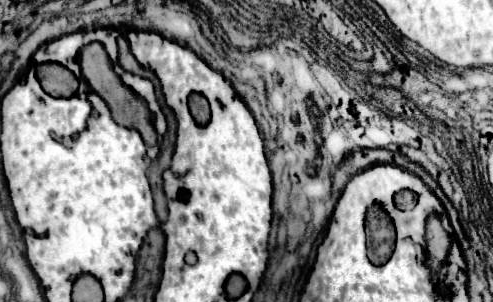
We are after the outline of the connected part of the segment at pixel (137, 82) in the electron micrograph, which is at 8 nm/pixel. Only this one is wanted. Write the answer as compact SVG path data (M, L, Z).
M117 44L117 66L113 66L115 72L120 76L123 83L137 94L137 96L155 96L153 92L153 84L141 76L133 76L127 74L118 62L118 44Z

